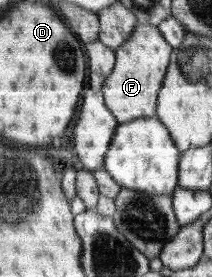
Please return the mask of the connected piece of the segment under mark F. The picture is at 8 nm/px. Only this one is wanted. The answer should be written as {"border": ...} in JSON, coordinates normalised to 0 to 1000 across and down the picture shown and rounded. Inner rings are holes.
{"border":[[[660,79],[604,152],[547,181],[547,238],[476,329],[495,336],[500,375],[561,448],[741,419],[750,332],[797,256],[821,177],[745,94]]]}

